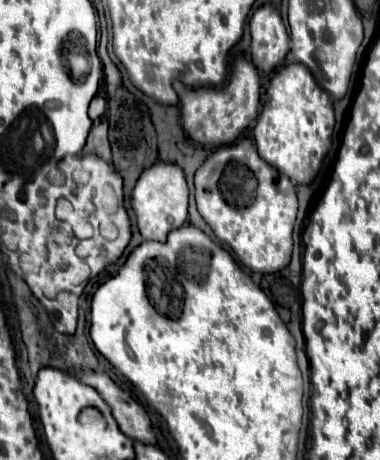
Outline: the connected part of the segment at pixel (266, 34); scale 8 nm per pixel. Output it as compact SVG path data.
M272 4L260 6L250 18L250 60L262 72L278 68L290 50L288 30L280 12Z

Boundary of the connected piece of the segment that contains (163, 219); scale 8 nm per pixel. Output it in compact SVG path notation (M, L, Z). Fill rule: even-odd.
M154 162L144 168L132 188L132 210L136 214L138 230L144 240L164 240L166 234L188 222L188 184L180 166L170 162Z

